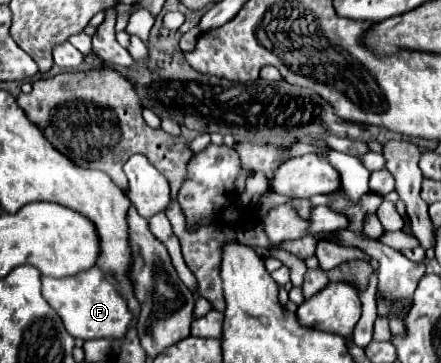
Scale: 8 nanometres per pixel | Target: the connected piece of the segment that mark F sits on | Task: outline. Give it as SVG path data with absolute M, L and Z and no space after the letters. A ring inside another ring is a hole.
M100 268L74 274L74 278L42 276L42 296L56 310L56 314L62 318L64 328L74 338L82 338L82 340L124 338L126 326L132 320L132 314L126 308L126 300L122 300L122 294L116 290L112 280L104 276Z

